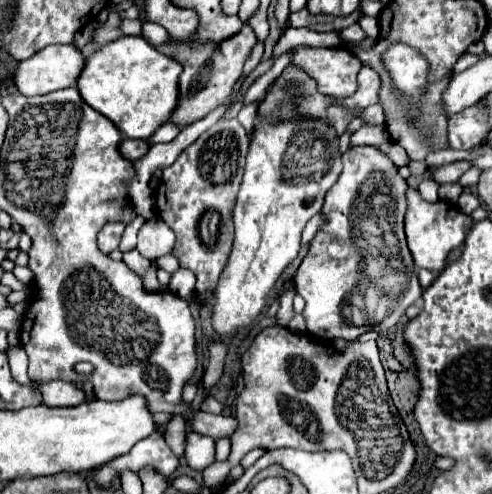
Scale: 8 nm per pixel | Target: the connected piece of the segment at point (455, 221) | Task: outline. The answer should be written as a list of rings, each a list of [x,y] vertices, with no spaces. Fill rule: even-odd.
[[[409,188],[407,202],[409,202],[409,208],[405,214],[405,234],[407,234],[407,242],[409,242],[409,250],[415,260],[415,266],[441,272],[445,268],[445,260],[449,252],[463,246],[465,236],[473,226],[473,220],[471,216],[459,212],[459,208],[455,208],[453,204],[447,204],[443,200],[437,204],[425,202],[415,188]]]

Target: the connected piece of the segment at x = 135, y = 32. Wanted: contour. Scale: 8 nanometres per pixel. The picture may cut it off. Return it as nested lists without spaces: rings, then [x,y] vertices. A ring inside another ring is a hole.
[[[123,18],[121,22],[121,30],[123,34],[131,34],[131,36],[141,36],[141,26],[143,26],[143,20],[129,20],[129,18]]]

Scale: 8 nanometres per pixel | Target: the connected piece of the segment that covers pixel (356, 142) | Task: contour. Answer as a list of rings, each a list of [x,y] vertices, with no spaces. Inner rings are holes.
[[[363,126],[351,136],[351,146],[379,146],[389,142],[385,126]]]

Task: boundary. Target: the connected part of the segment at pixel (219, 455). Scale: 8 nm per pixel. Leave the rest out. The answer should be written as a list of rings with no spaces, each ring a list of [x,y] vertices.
[[[221,438],[216,441],[216,460],[227,460],[229,458],[229,452],[231,452],[231,440],[229,438]]]

